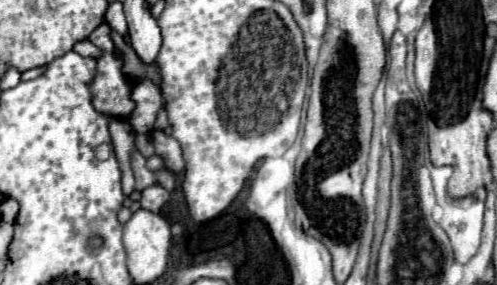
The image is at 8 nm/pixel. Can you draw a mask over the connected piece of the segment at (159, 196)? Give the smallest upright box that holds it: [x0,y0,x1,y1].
[141,186,169,212]

